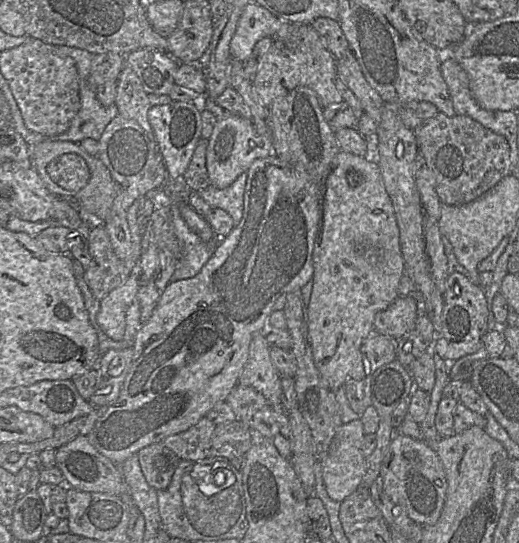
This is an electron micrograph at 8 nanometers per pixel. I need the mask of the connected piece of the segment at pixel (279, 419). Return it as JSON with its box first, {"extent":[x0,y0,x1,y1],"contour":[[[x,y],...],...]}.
{"extent":[226,384,292,459],"contour":[[[237,384],[226,398],[236,420],[247,425],[255,434],[270,439],[279,454],[290,459],[292,433],[288,415],[280,405],[272,405],[252,387]]]}

